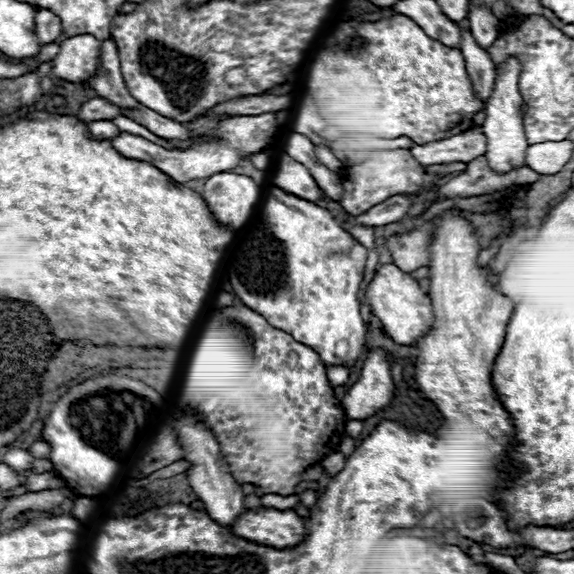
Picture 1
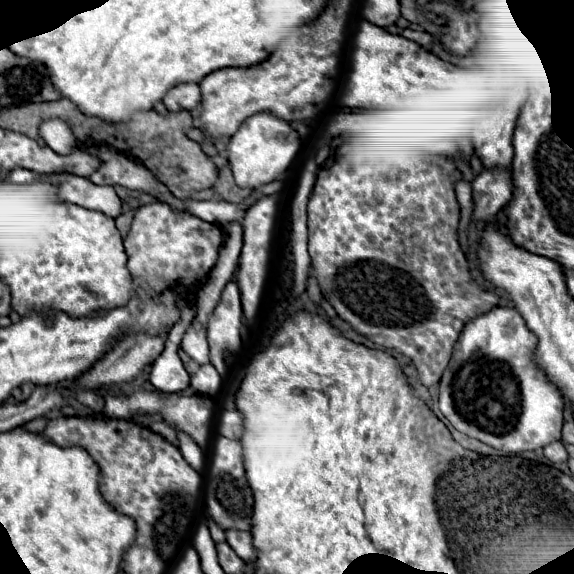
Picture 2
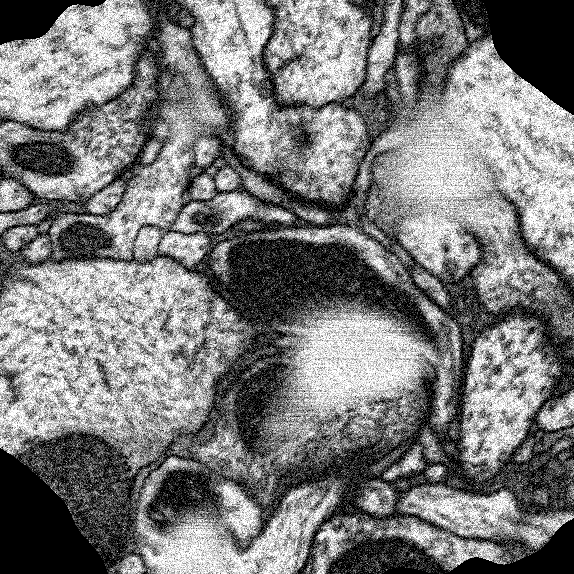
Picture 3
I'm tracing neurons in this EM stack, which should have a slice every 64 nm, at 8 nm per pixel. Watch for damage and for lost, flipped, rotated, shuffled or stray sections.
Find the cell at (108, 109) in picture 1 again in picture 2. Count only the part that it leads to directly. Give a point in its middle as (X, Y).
(233, 565)

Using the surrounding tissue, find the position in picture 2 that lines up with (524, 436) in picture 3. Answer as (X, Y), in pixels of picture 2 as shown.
(411, 39)

